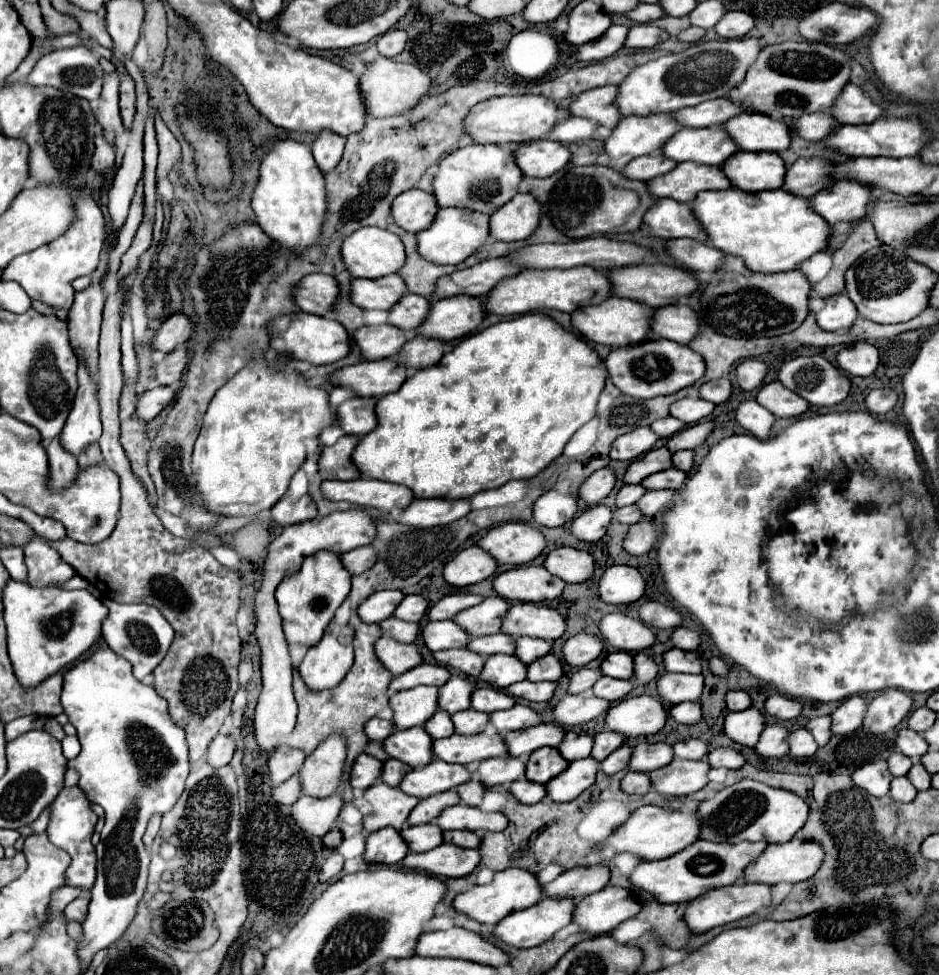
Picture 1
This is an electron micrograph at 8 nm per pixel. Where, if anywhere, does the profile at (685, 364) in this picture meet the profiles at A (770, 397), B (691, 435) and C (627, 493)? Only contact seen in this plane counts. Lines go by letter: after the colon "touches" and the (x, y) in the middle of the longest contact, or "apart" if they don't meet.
A: apart
B: apart
C: apart

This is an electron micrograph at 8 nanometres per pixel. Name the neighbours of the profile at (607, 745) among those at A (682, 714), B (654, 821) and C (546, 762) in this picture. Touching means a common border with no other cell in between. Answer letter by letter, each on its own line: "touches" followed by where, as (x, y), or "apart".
A: apart
B: apart
C: apart

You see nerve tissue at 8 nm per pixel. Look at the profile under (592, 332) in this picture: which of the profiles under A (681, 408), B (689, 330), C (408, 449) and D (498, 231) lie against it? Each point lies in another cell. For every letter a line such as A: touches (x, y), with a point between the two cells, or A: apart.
A: apart
B: touches (649, 324)
C: touches (581, 336)
D: apart

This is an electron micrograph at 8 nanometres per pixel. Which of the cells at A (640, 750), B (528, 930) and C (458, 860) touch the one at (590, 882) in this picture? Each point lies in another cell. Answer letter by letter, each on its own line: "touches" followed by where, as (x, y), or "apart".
A: apart
B: touches (559, 898)
C: apart

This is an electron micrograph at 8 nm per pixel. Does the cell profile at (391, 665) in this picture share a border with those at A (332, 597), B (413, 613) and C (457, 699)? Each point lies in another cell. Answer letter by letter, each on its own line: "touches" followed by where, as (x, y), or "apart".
A: apart
B: apart
C: apart

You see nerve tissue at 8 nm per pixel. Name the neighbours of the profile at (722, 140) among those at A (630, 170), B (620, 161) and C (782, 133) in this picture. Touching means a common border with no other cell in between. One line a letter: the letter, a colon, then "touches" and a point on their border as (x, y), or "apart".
A: touches (667, 158)
B: touches (668, 138)
C: touches (730, 137)

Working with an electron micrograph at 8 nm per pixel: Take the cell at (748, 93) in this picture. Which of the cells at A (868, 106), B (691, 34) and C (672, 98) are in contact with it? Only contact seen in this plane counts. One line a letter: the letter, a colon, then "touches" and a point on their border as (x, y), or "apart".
A: touches (838, 95)
B: apart
C: touches (746, 71)

